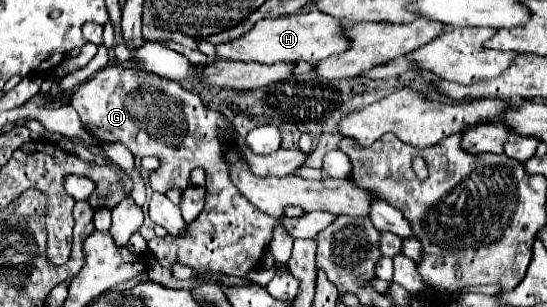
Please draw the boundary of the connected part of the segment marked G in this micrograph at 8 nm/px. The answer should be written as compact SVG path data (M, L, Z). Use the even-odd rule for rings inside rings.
M109 65L101 71L97 71L89 81L81 83L67 99L67 103L79 113L79 119L83 127L103 145L103 143L123 143L131 153L135 155L149 155L161 161L161 165L155 171L149 171L147 185L153 191L169 191L171 187L185 187L189 183L189 173L195 167L203 167L207 173L205 183L205 207L195 219L195 223L187 223L185 233L179 235L165 235L155 237L147 243L147 247L155 253L157 261L163 267L171 267L171 263L185 263L193 267L195 271L219 271L223 275L235 275L235 277L247 277L247 273L259 269L263 263L265 247L271 243L273 227L277 225L275 219L251 207L251 203L243 197L230 179L227 171L227 163L223 163L223 139L227 137L227 121L221 113L207 109L199 95L187 91L179 83L171 83L171 79L159 79L157 75L151 75L137 67L121 67L121 65Z

